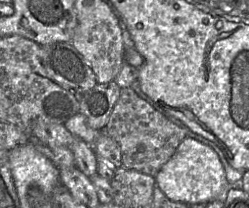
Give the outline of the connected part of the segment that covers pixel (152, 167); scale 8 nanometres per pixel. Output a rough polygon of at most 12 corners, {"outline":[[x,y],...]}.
{"outline":[[131,87],[101,132],[153,178],[187,137]]}

